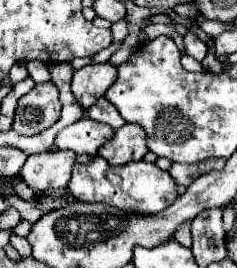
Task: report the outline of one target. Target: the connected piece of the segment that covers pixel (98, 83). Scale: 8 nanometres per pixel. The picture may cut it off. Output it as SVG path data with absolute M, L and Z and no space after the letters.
M92 63L82 67L74 73L72 79L72 93L76 103L80 103L84 109L90 109L104 93L106 89L116 81L116 67L110 63Z

